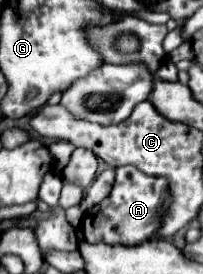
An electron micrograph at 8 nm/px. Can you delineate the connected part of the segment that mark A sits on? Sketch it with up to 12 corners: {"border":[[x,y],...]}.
{"border":[[115,170],[83,216],[89,244],[137,246],[167,210],[167,180]]}

